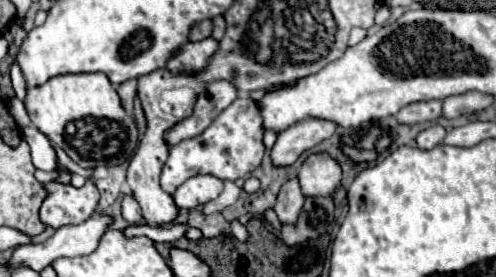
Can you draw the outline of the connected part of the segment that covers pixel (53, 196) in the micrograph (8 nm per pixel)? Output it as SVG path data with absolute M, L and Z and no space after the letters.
M51 180L43 184L43 188L47 196L39 208L39 218L51 228L85 222L95 212L99 202L99 190L93 180L87 180L81 188Z

